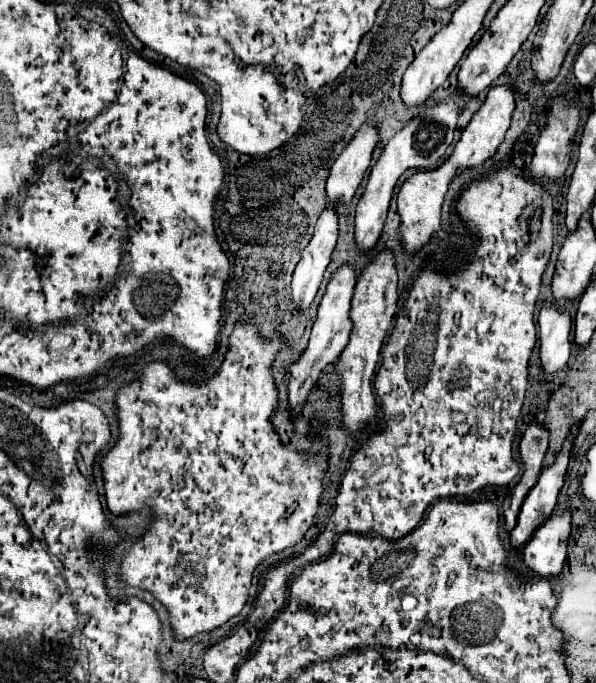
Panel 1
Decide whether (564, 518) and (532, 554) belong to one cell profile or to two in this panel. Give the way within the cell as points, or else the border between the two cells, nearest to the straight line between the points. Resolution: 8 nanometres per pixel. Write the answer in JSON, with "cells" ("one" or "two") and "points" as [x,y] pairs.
{"cells":"one","points":[[544,550]]}

